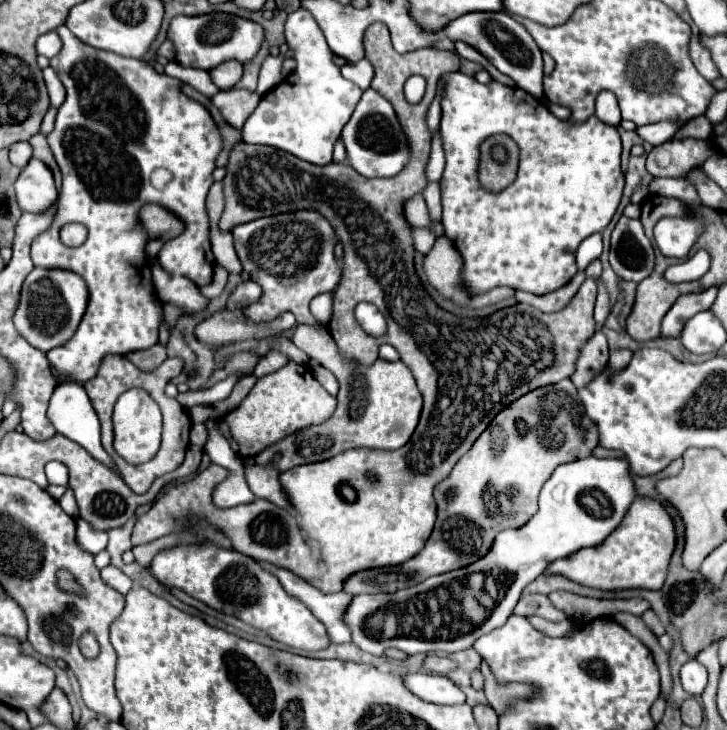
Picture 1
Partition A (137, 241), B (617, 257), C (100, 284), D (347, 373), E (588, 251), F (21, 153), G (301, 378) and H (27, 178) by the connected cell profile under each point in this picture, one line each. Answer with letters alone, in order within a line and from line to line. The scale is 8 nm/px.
A C
B
D
E
F
G
H

